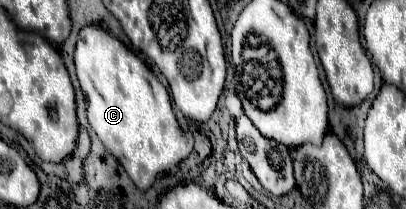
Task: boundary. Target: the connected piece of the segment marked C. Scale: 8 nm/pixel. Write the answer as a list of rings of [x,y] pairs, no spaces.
[[[102,25],[82,27],[74,61],[80,87],[88,101],[88,121],[136,187],[148,189],[160,173],[176,171],[178,163],[192,151],[192,137],[176,123],[168,89],[146,63]]]

